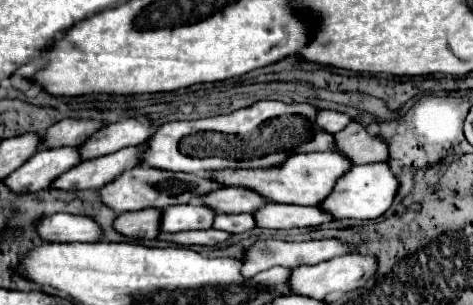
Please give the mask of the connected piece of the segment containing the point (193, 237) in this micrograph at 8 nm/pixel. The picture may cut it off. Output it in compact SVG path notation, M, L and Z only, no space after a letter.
M219 229L207 231L183 231L183 233L161 233L159 239L169 239L179 245L217 245L231 237L231 233L223 233Z

